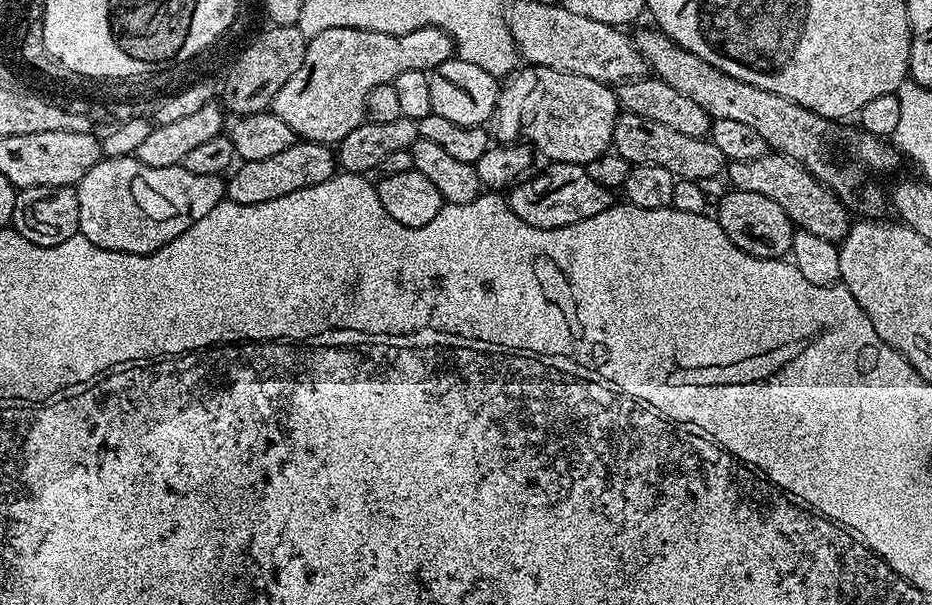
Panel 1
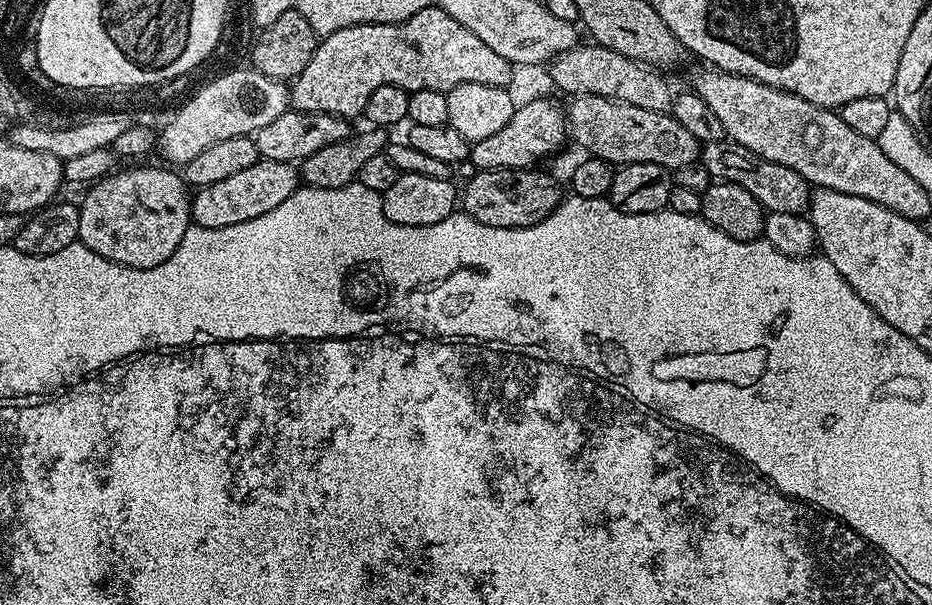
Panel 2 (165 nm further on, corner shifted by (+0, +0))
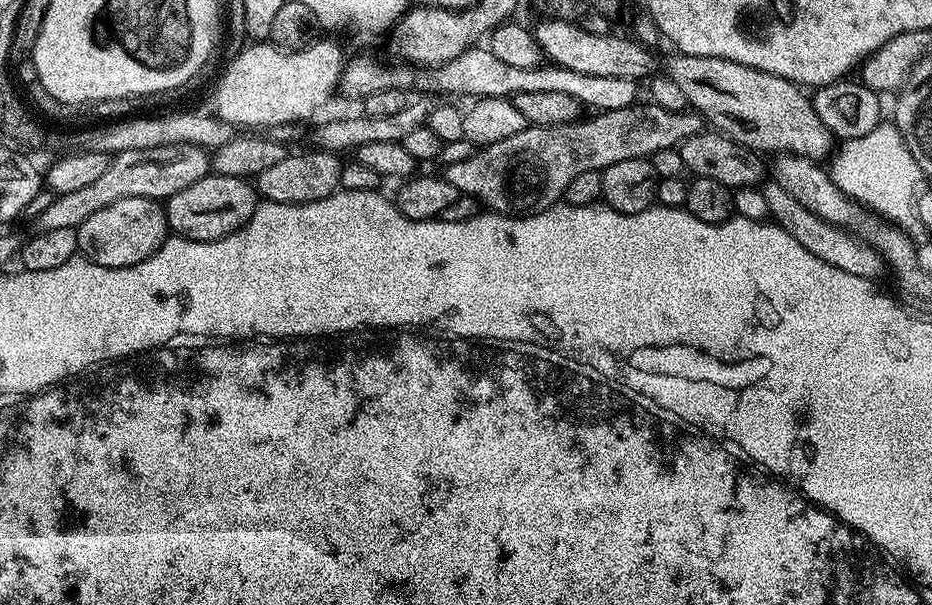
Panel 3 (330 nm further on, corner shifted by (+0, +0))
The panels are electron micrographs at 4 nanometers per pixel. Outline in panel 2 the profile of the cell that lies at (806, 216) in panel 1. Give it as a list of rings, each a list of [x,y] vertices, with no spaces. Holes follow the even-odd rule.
[[[727,139],[704,144],[699,163],[704,165],[713,181],[737,184],[742,186],[742,190],[750,190],[750,194],[754,194],[754,198],[758,198],[760,205],[768,212],[803,213],[810,203],[809,182],[798,174],[798,170],[790,170],[790,166],[782,166],[778,162],[761,160],[742,145]]]

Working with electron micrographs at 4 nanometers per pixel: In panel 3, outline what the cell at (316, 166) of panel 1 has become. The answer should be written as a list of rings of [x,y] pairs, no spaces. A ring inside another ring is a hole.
[[[209,174],[194,182],[194,186],[186,186],[186,190],[178,190],[178,194],[168,197],[168,226],[175,235],[187,240],[221,240],[234,234],[251,218],[257,203],[258,193],[245,177],[230,178]]]

